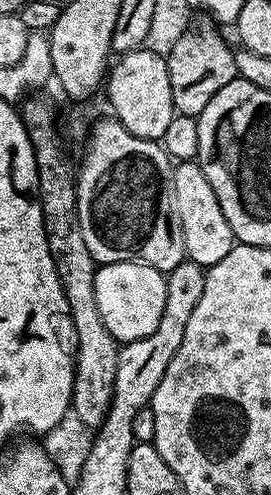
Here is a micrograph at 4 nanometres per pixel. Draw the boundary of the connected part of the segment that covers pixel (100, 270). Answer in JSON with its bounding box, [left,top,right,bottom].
[95,260,167,344]

